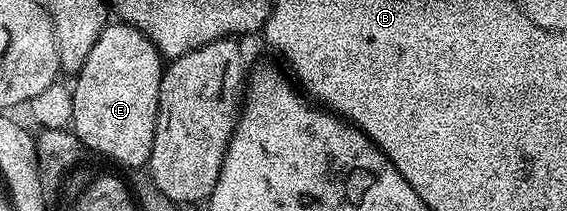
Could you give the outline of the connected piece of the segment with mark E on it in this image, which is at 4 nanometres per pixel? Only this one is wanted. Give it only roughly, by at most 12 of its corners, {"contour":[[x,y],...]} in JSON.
{"contour":[[107,23],[77,72],[72,131],[149,165],[162,53]]}

